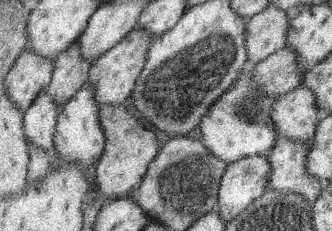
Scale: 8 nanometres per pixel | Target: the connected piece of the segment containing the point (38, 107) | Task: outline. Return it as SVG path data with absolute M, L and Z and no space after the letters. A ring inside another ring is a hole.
M42 92L25 112L27 142L53 155L56 150L54 138L60 114L62 110L56 100L50 94Z

